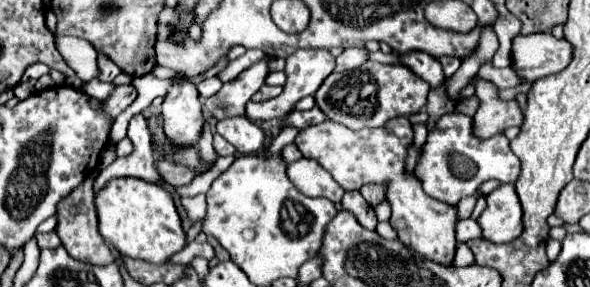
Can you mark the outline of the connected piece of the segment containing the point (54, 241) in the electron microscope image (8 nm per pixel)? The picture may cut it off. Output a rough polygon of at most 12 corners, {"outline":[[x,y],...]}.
{"outline":[[54,231],[38,233],[40,249],[60,247],[60,237]]}

